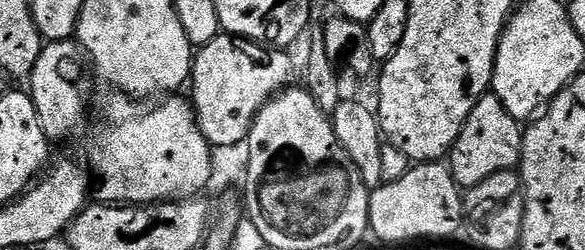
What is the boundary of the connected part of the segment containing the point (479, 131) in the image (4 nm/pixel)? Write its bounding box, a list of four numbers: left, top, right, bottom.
[450,93,524,189]

